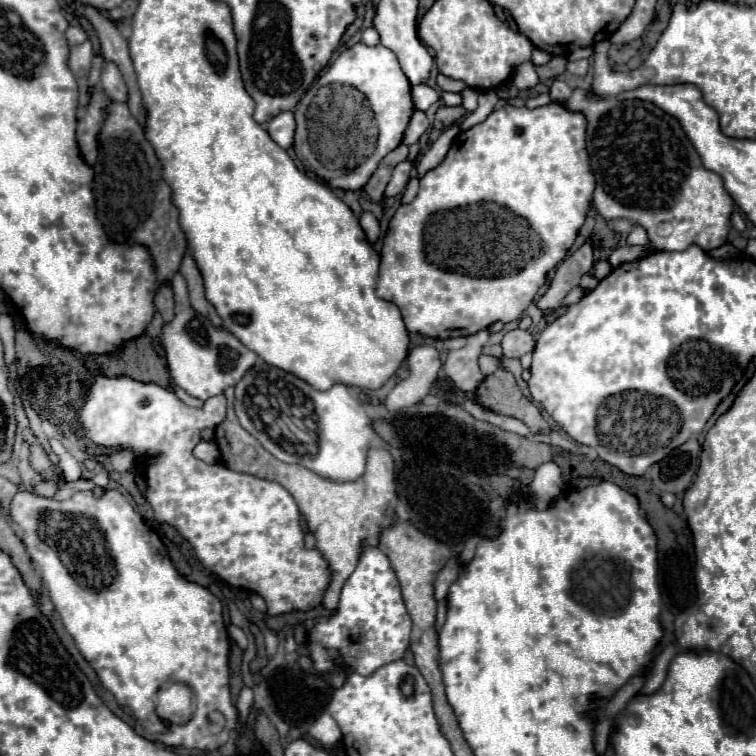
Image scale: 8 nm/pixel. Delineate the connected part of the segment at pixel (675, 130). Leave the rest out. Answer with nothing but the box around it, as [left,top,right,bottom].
[565,89,735,251]

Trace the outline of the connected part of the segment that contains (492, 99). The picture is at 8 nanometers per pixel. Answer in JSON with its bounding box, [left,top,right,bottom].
[461,89,499,129]

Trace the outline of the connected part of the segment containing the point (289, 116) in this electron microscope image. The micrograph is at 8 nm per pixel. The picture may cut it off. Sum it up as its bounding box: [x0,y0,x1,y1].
[267,111,295,149]

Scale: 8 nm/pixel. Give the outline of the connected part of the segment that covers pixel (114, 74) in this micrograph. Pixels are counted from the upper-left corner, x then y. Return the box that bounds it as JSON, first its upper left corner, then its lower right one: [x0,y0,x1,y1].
[101,63,127,103]

